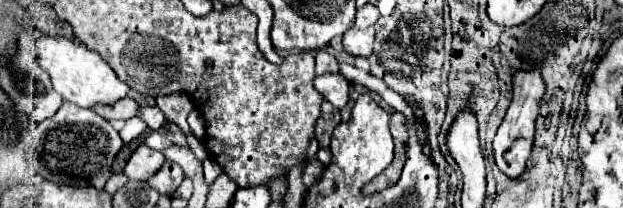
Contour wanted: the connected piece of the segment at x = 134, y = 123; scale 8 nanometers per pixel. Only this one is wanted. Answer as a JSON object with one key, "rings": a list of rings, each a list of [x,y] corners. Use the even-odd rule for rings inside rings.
{"rings":[[[137,116],[135,118],[131,118],[127,124],[125,124],[125,128],[119,132],[119,136],[121,136],[121,140],[123,140],[123,144],[127,146],[129,142],[133,142],[135,138],[139,138],[141,136],[141,132],[145,130],[147,126],[145,126],[145,122],[143,120],[139,120]]]}

